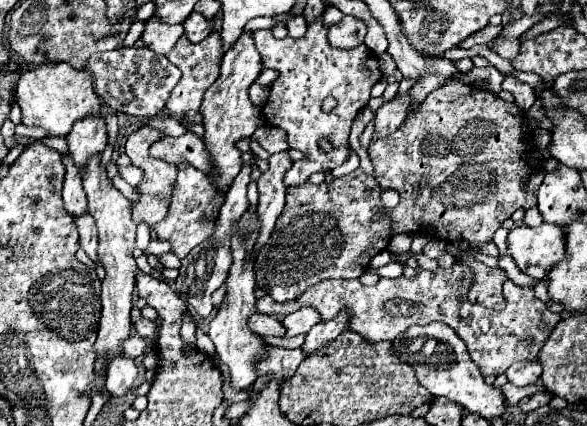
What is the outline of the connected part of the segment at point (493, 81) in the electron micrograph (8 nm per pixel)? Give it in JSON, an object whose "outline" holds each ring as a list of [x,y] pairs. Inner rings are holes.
{"outline":[[[489,65],[485,68],[473,67],[470,71],[464,73],[458,70],[451,78],[447,79],[441,86],[444,86],[453,79],[459,79],[465,84],[472,84],[477,79],[484,79],[488,82],[488,90],[493,94],[498,94],[502,88],[501,84],[504,75],[497,70],[493,65]]]}

